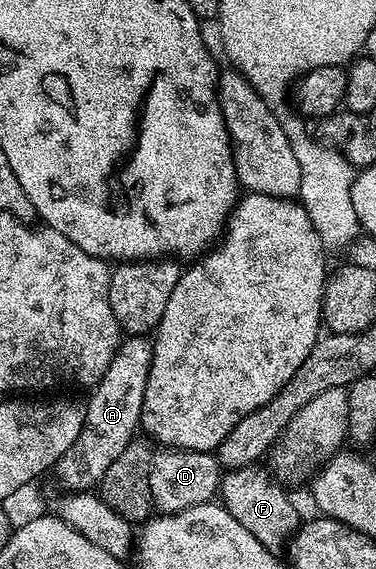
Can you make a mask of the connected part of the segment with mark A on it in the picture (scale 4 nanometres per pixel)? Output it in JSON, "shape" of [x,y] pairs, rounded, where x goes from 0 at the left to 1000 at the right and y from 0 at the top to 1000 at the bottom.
{"shape":[[[346,591],[314,610],[295,641],[245,682],[242,698],[226,708],[223,750],[210,768],[152,812],[146,833],[176,854],[176,861],[197,865],[255,858],[285,822],[351,777],[372,745],[378,712],[386,708],[404,626],[404,601],[383,591]]]}

